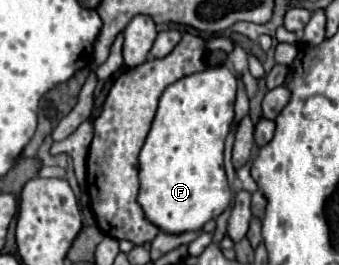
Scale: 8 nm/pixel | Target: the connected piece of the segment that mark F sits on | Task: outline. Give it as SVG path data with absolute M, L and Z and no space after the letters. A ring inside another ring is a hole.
M208 67L200 73L192 73L188 77L178 79L170 87L164 89L156 119L152 129L146 137L146 143L140 151L140 193L138 203L142 205L146 219L150 219L158 229L166 233L182 233L182 231L196 231L210 219L216 219L232 199L232 191L228 185L226 171L224 171L224 147L226 135L230 133L230 125L234 119L234 99L236 99L238 79L226 67Z

